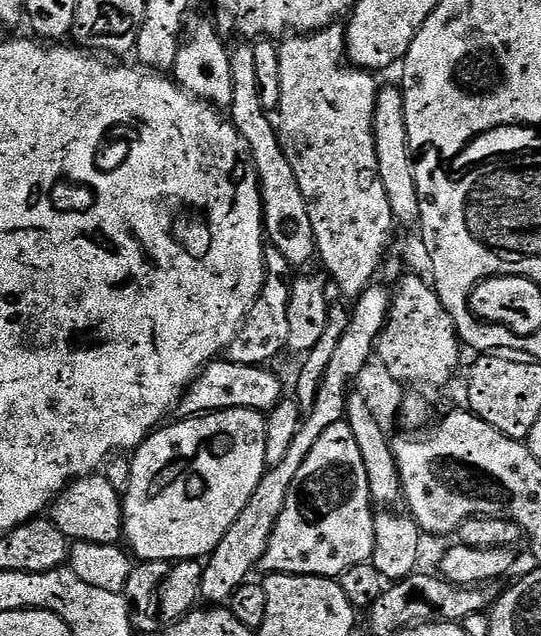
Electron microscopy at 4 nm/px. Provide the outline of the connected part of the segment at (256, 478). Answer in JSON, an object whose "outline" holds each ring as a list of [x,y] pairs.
{"outline":[[[231,408],[177,419],[174,425],[169,424],[162,424],[152,430],[144,443],[131,453],[131,483],[123,495],[121,520],[124,544],[138,562],[176,563],[210,556],[267,472],[266,423],[260,411]]]}

